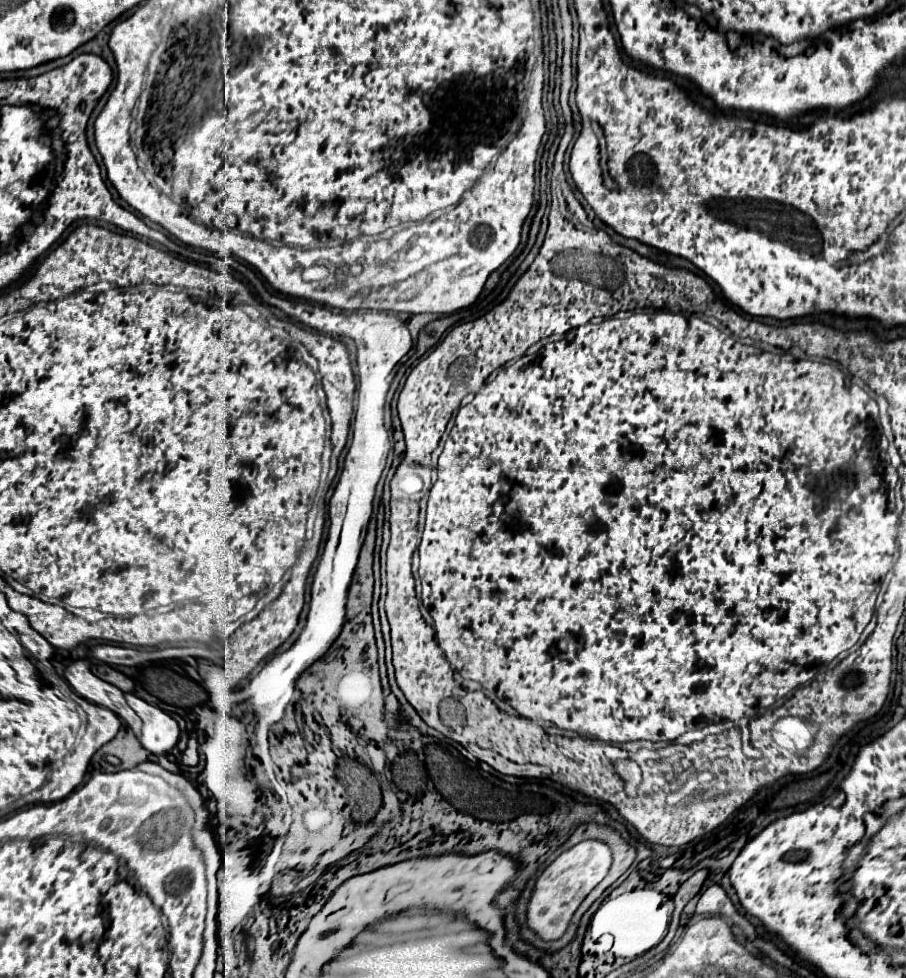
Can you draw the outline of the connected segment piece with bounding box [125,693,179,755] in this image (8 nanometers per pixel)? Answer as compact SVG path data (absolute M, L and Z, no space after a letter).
M125 693L125 697L127 697L127 703L143 719L143 735L139 743L153 755L167 755L171 749L175 749L179 743L177 721L169 713L165 713L157 705L147 703L135 693Z

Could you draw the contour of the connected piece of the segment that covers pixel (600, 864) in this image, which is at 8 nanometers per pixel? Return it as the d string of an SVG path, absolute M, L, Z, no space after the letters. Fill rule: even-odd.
M581 841L569 851L563 851L537 879L533 897L527 911L527 921L533 931L537 931L545 941L559 939L573 913L581 905L581 901L603 881L611 867L611 847L603 841Z

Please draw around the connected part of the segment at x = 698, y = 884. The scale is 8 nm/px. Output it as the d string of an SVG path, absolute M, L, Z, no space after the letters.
M703 869L703 871L697 871L691 879L687 879L687 881L679 887L679 891L677 891L677 895L675 895L675 907L677 907L677 905L685 907L685 905L689 903L689 899L693 899L693 897L701 891L705 879L707 879L707 871L705 871L705 869Z

